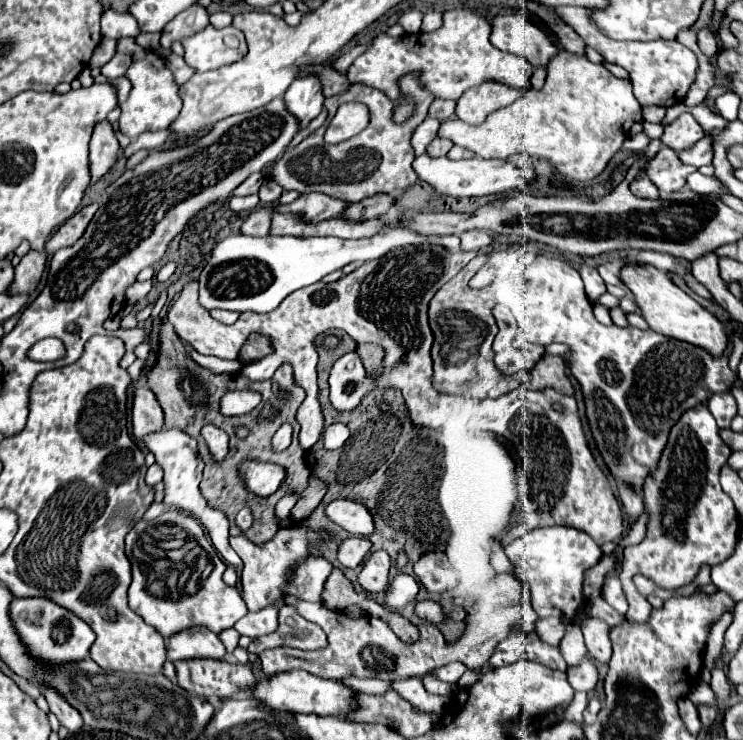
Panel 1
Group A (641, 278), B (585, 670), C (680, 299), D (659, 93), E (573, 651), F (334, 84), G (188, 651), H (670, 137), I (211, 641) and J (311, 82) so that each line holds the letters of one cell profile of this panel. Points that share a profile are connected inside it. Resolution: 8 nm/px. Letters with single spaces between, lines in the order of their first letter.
A C
B
D
E
F
G I
H
J

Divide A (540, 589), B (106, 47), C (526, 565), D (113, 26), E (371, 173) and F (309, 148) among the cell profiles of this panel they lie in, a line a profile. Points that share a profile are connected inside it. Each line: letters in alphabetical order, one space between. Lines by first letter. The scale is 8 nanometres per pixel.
A C
B
D
E F

